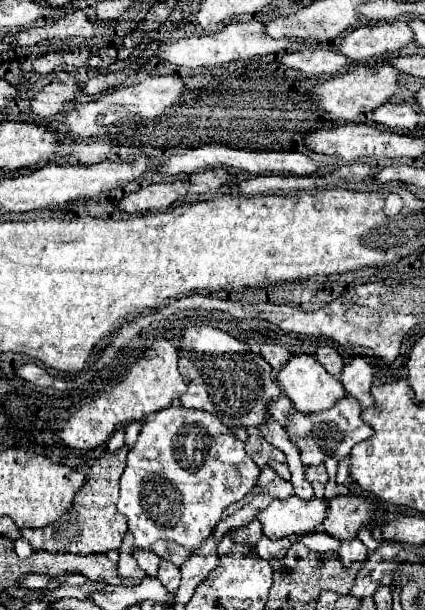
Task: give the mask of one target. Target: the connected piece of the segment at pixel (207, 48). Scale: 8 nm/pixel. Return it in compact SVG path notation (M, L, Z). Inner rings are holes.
M234 21L230 25L226 25L220 33L214 35L204 35L204 37L186 37L180 41L172 41L172 43L164 43L160 45L160 55L162 59L174 63L174 65L182 65L182 67L218 67L230 61L238 61L238 59L252 59L252 57L260 57L260 55L268 55L268 53L280 53L288 47L288 43L294 43L294 37L282 37L282 39L272 39L266 33L266 25L260 21Z

